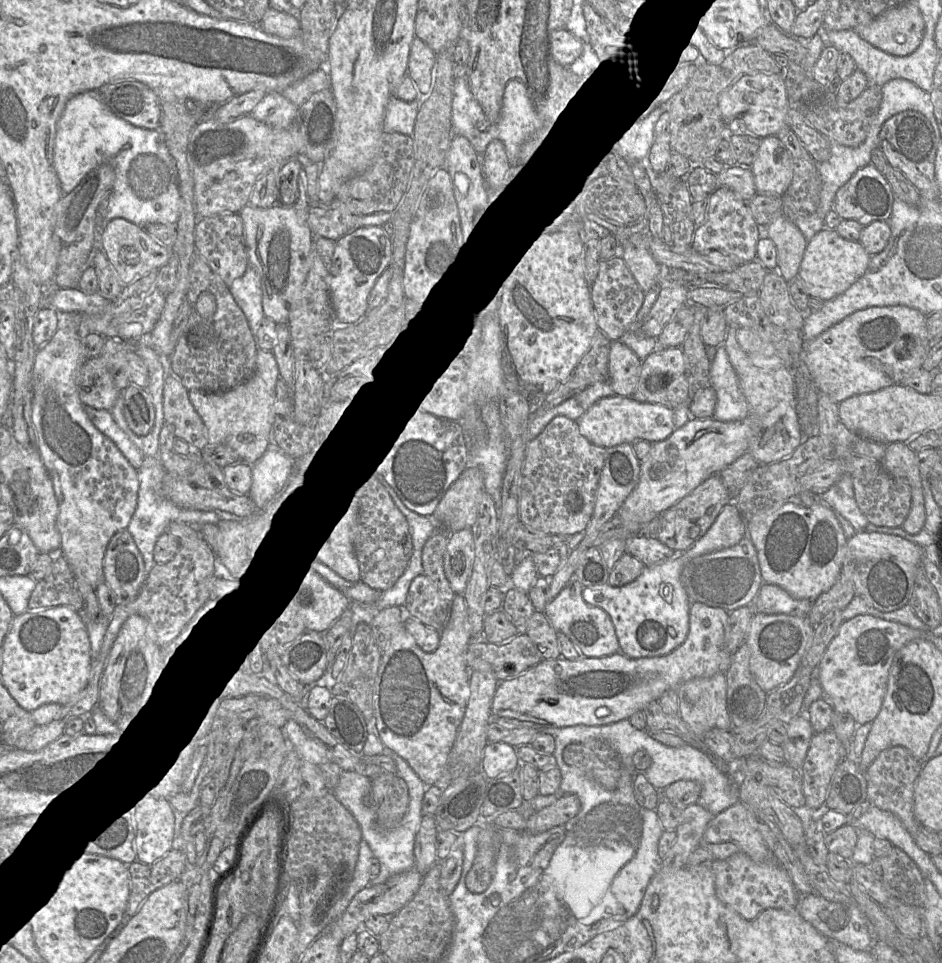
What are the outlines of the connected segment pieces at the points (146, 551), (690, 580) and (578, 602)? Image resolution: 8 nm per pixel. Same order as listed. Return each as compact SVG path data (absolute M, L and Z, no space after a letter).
M120 391L113 408L111 409L112 416L120 427L120 429L130 438L130 440L136 445L136 447L146 457L143 465L138 470L139 479L139 491L138 491L138 503L136 511L127 527L128 531L132 535L141 555L143 556L145 572L148 575L153 567L157 564L154 559L154 548L158 538L167 531L169 524L173 521L181 521L190 524L195 527L200 527L204 524L215 524L221 519L238 520L244 519L244 517L238 517L232 513L226 513L224 511L201 511L193 509L184 509L175 505L170 501L163 491L162 481L166 470L159 460L160 450L160 425L154 425L153 430L146 436L136 435L128 426L124 415L124 391Z
M746 534L736 545L693 558L682 568L680 582L691 602L722 608L728 613L752 605L763 579L756 548Z
M574 577L547 604L544 614L556 632L566 635L584 657L604 657L620 650L615 627L610 616L601 608L587 604L582 597L584 586Z

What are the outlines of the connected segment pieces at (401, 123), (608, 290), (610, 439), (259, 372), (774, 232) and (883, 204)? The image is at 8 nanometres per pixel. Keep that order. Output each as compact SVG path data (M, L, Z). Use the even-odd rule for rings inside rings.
M392 97L384 116L384 133L396 132L412 136L419 109L420 106L416 100L405 102L397 97Z
M621 256L600 260L598 274L590 287L590 293L598 331L610 341L620 341L640 310L645 295Z
M614 395L598 400L580 418L573 421L589 442L607 449L623 443L632 444L639 439L649 442L666 439L675 430L673 415L674 409L661 404L640 403L631 397Z
M258 350L255 372L246 382L225 392L190 390L189 398L208 430L209 444L226 445L239 455L241 461L254 465L271 444L276 385L280 378L273 352Z
M782 213L777 214L766 225L766 235L777 249L777 270L786 281L791 280L798 275L808 241Z
M869 163L858 169L835 194L833 209L841 219L856 220L862 226L873 221L888 221L892 212L894 194L884 175Z

